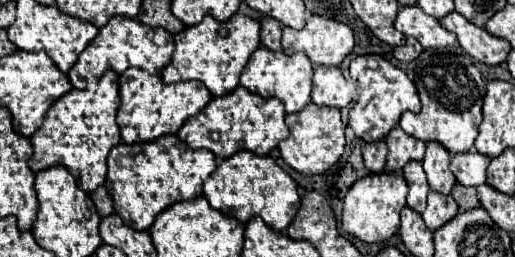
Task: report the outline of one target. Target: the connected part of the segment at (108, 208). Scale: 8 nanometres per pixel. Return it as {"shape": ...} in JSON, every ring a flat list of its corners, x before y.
{"shape":[[103,185,97,187,89,197,91,197,91,201,93,201,93,205,101,217,107,217,113,213,113,201,111,201,111,197]]}

